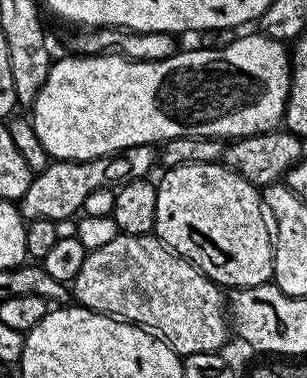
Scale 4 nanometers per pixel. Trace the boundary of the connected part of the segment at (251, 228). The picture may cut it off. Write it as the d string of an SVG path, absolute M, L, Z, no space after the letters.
M221 162L170 166L164 173L161 182L156 183L157 199L153 225L156 237L221 288L266 285L273 277L275 238L271 233L267 211L261 205L261 190L243 180L243 176L239 176L235 171L228 170Z

